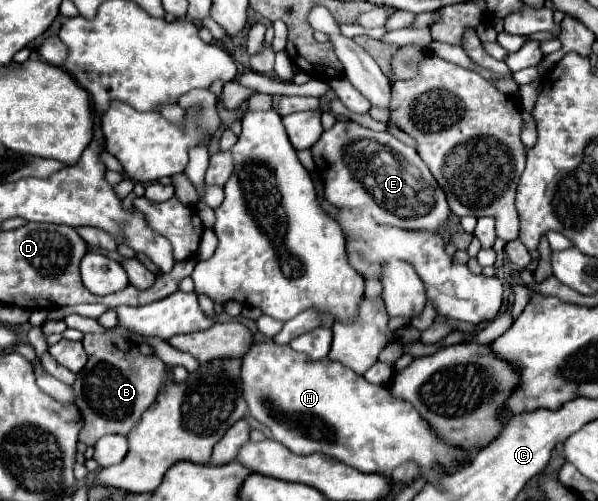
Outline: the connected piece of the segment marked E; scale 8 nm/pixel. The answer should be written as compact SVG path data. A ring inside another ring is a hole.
M338 120L330 130L324 130L320 140L310 148L316 162L318 174L324 182L326 200L342 210L368 212L378 224L398 226L402 230L418 232L436 232L440 224L446 222L450 208L444 196L444 190L438 186L428 166L422 162L418 152L404 142L396 140L390 132L374 132L360 126L354 120Z

